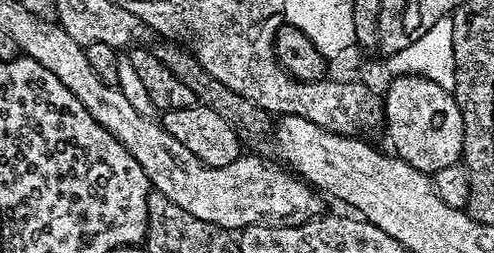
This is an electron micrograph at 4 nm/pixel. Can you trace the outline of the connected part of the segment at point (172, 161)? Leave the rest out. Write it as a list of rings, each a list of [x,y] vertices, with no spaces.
[[[45,19],[37,22],[37,33],[33,33],[33,37],[37,37],[37,49],[29,45],[25,56],[43,63],[43,67],[50,69],[76,95],[85,110],[116,141],[127,147],[129,154],[143,167],[150,186],[168,201],[183,207],[183,211],[191,211],[195,219],[207,219],[207,223],[215,223],[230,231],[240,231],[248,225],[302,225],[304,221],[322,216],[322,198],[318,190],[280,164],[272,165],[261,157],[248,155],[237,157],[235,163],[227,163],[227,167],[202,163],[183,147],[183,143],[179,143],[179,139],[171,139],[164,124],[141,117],[119,88],[104,85],[87,63],[84,48],[76,45],[60,25],[50,24],[49,29],[49,24]]]

